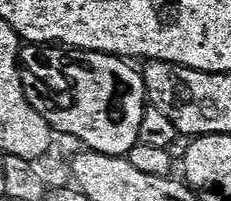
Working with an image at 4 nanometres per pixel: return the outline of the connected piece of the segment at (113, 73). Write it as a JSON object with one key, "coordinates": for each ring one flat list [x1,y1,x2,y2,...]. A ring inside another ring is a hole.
{"coordinates":[[25,44,21,47,21,83,27,100,47,120,58,135,70,134,82,142,82,147,95,154,124,158,139,143,139,123,147,105,145,82,141,70,132,70,130,63,114,54,94,54,84,50,58,48,53,44]]}

